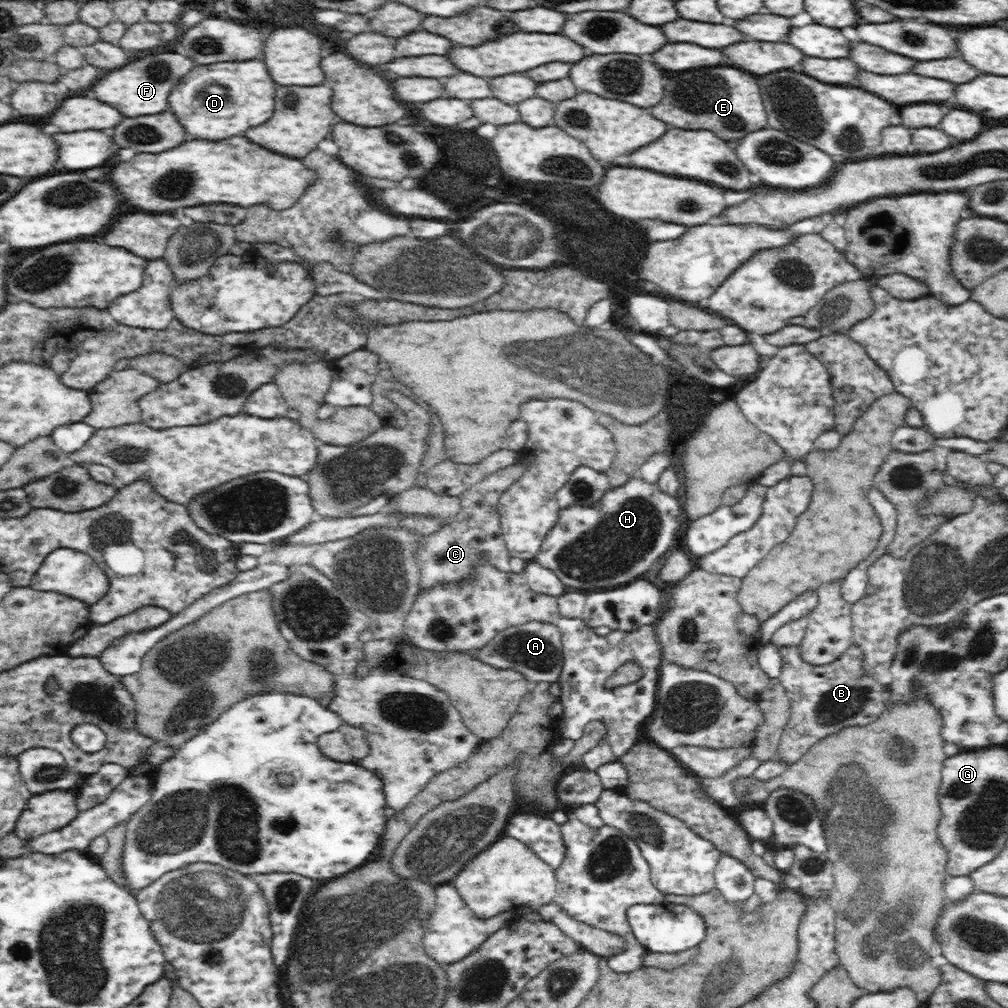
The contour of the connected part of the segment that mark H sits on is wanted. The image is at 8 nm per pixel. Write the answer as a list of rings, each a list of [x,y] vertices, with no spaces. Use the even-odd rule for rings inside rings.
[[[638,474],[618,488],[608,489],[592,506],[572,505],[561,509],[557,523],[548,531],[541,549],[532,560],[553,570],[568,588],[592,592],[600,592],[596,588],[616,588],[632,582],[642,572],[650,570],[658,558],[662,558],[662,554],[674,544],[676,532],[680,530],[680,514],[682,506],[674,495],[660,491],[657,483],[648,483]]]

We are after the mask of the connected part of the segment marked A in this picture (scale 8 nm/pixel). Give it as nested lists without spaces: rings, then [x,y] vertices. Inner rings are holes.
[[[553,623],[522,624],[520,628],[501,631],[486,646],[478,650],[475,658],[495,668],[521,672],[532,684],[548,682],[557,684],[563,666],[561,633]]]

